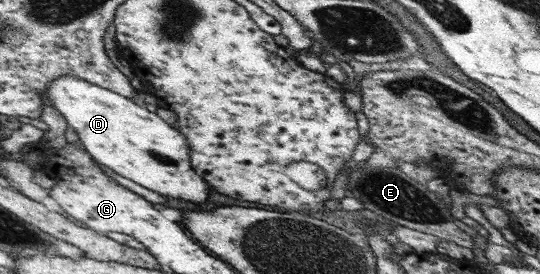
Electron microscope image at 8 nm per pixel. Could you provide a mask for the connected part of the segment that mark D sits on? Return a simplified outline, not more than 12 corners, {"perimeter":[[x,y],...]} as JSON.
{"perimeter":[[74,75],[47,96],[88,154],[170,198],[210,186],[191,142],[145,106]]}

